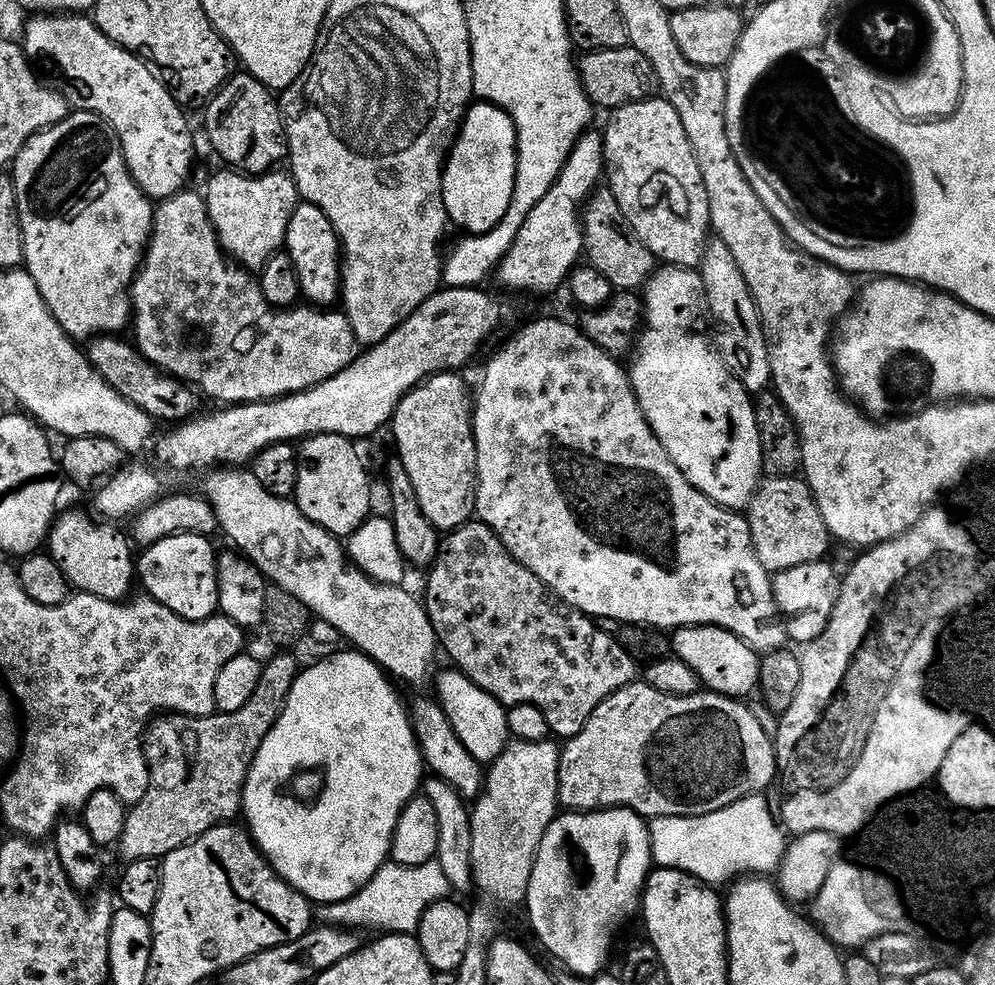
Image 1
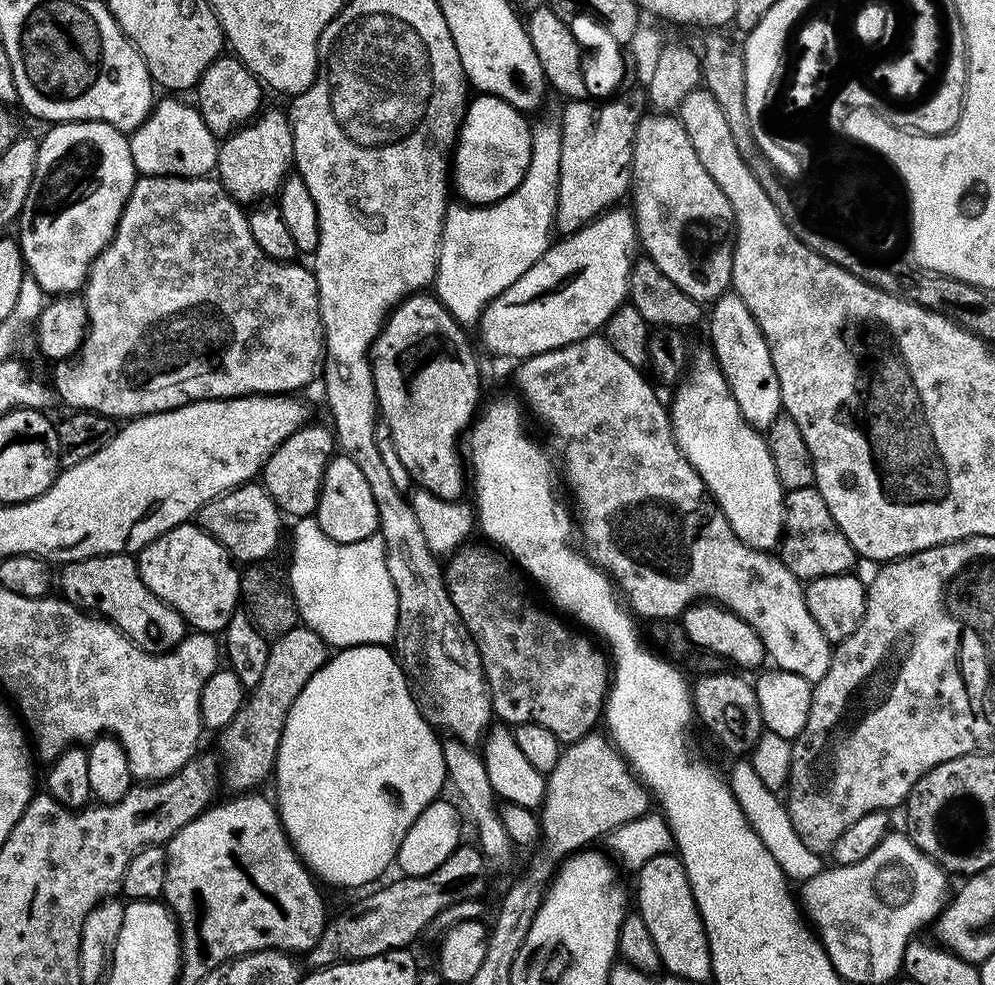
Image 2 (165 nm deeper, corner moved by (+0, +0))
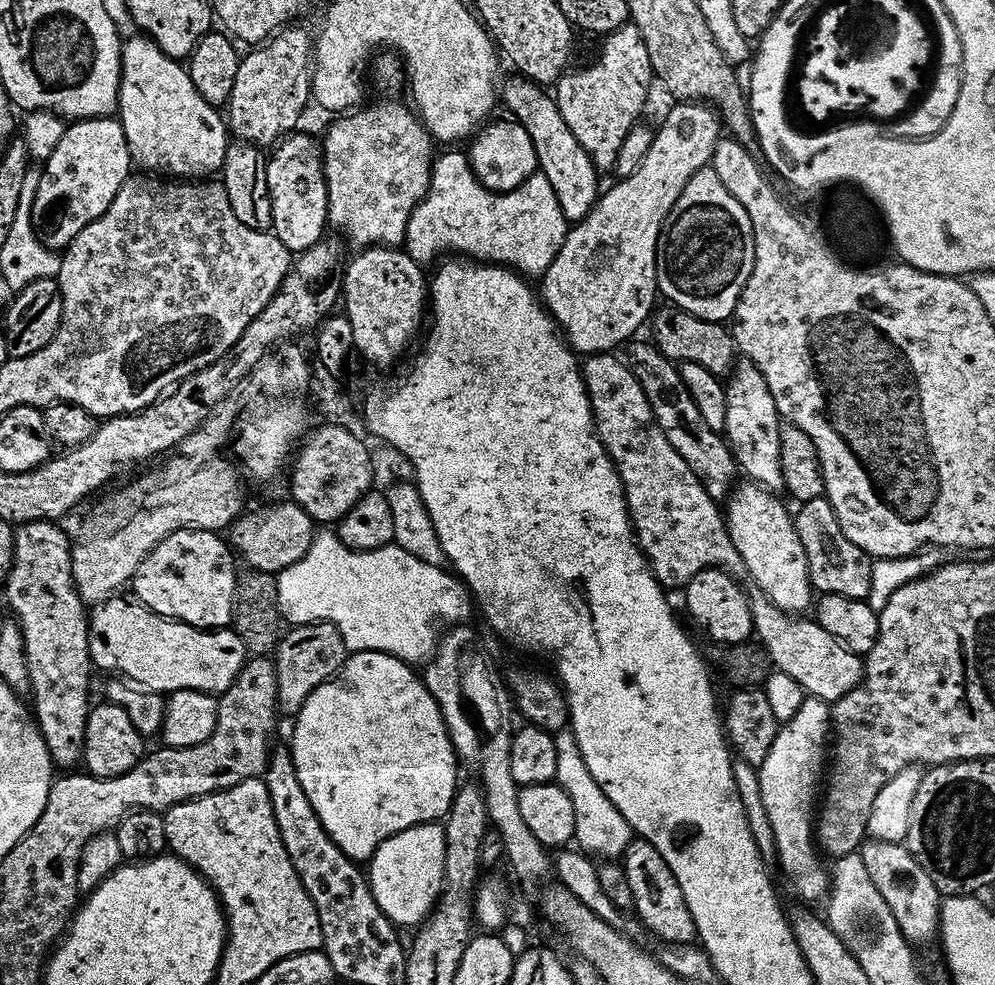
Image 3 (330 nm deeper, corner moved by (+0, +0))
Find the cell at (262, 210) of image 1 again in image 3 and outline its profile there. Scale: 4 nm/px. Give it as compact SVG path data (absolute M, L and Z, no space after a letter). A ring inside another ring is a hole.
M285 26L240 57L234 90L226 105L227 131L236 140L257 146L275 145L297 131L300 115L310 104L314 71L314 36L304 28Z

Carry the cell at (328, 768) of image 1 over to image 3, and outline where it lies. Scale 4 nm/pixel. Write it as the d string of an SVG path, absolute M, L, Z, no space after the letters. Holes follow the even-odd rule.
M352 652L345 660L344 667L332 679L315 688L310 694L310 698L306 698L306 702L294 717L296 725L292 728L290 751L294 758L294 766L298 770L298 782L302 782L302 790L306 790L306 798L310 798L310 806L314 806L314 814L318 814L326 834L330 834L330 838L334 838L337 846L349 858L357 862L371 860L378 850L378 846L382 842L386 842L386 838L390 838L407 828L413 828L416 824L431 825L432 820L439 821L447 816L458 787L458 779L456 780L458 757L456 751L452 749L444 719L438 710L438 702L434 702L434 698L428 687L424 685L423 679L417 673L415 676L408 668L411 667L405 661L391 656L389 652Z

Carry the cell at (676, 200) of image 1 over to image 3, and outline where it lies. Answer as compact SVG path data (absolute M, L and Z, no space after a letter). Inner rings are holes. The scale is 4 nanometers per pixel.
M711 166L698 170L690 178L690 182L686 182L682 194L678 194L678 202L674 202L674 206L664 223L663 233L658 238L658 246L656 247L656 286L659 295L663 299L665 296L668 299L665 301L686 310L690 315L697 316L700 320L724 322L727 321L727 316L729 319L735 313L738 298L746 286L746 278L750 278L750 270L754 270L754 230L750 226L750 217L746 215L746 210L742 210L742 202L738 202L738 198L734 198L734 194L730 194L730 190L726 190L726 186L722 186L718 174L714 174Z

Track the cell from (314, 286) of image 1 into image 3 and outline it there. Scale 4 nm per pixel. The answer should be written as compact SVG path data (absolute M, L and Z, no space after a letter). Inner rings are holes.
M297 130L279 141L271 152L266 160L266 186L270 194L270 210L272 211L271 231L280 239L282 246L288 248L289 253L295 254L314 246L314 242L318 242L320 237L325 235L328 224L328 195L326 194L322 144L317 137L315 140L314 137L307 136L303 130Z

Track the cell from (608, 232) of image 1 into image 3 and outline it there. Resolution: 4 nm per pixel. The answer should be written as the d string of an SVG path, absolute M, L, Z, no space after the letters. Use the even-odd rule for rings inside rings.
M675 306L664 307L668 308L657 307L650 317L650 328L652 324L652 332L656 335L654 343L660 349L662 355L666 359L680 364L697 363L699 366L705 367L706 370L710 370L710 374L721 378L727 377L738 363L738 349L731 331L723 323L714 320L700 320L697 316L692 316L686 310Z

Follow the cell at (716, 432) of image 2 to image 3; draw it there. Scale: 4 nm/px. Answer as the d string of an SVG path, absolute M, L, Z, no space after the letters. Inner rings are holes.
M744 482L733 487L726 500L726 523L728 533L742 554L745 573L756 583L755 587L764 592L783 612L800 614L804 607L814 600L814 589L808 581L806 550L798 542L796 522L791 511L784 509L779 495L758 484ZM741 487L741 488L740 488ZM728 504L728 508L727 508Z

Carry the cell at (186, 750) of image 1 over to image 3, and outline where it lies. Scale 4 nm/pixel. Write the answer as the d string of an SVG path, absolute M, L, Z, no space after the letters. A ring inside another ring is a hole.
M315 622L289 627L281 635L274 653L278 678L276 703L279 711L283 715L285 712L288 718L295 717L306 698L310 698L315 688L332 679L344 667L349 655L350 650L344 644L342 634L332 624Z

